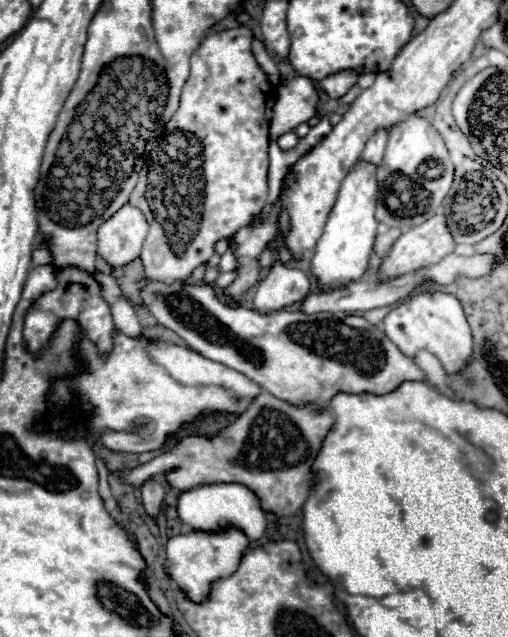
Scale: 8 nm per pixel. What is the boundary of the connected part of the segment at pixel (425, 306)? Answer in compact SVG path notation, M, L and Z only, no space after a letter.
M415 292L385 318L387 338L405 354L415 358L421 350L431 352L439 358L447 374L463 372L473 360L473 334L463 314L459 300L451 294L441 292Z

